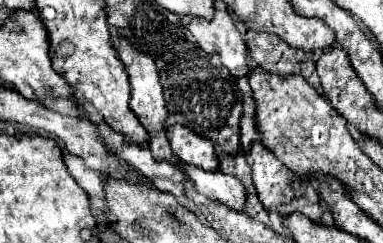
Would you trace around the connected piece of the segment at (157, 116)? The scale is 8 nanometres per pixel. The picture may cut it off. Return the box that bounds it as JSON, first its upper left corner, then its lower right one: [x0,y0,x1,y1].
[112,35,180,163]

